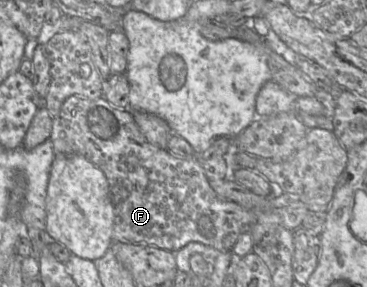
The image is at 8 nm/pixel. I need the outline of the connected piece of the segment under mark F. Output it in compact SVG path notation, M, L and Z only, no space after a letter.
M71 95L65 99L58 115L52 119L49 138L54 155L81 155L104 173L114 211L112 241L148 244L173 253L190 242L198 242L220 252L232 252L239 236L250 232L257 220L276 223L295 231L302 226L303 220L310 213L299 197L278 191L268 197L262 210L248 210L235 202L220 198L211 187L199 156L180 158L166 149L150 144L136 125L132 113L131 110L115 108L103 96L88 99Z

